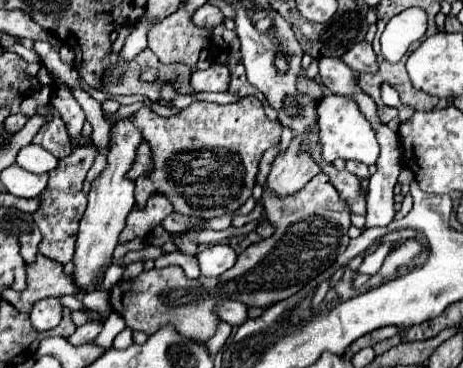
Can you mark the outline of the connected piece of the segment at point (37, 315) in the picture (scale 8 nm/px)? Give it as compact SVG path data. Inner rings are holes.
M45 298L41 302L37 302L37 306L33 306L31 310L31 322L33 326L43 332L43 330L51 330L55 328L61 318L63 318L63 306L57 298Z

